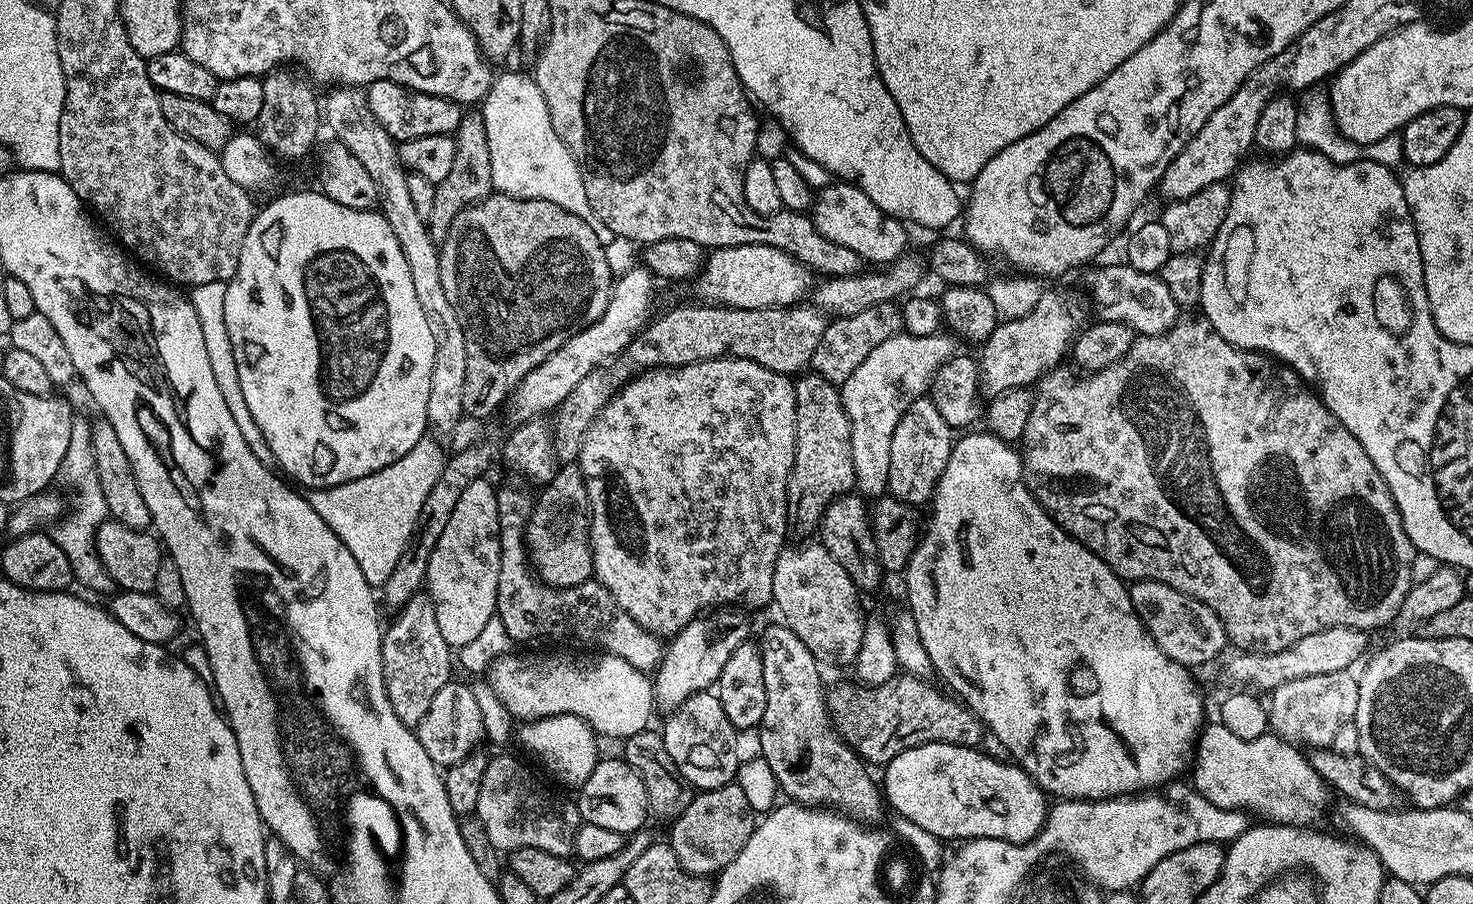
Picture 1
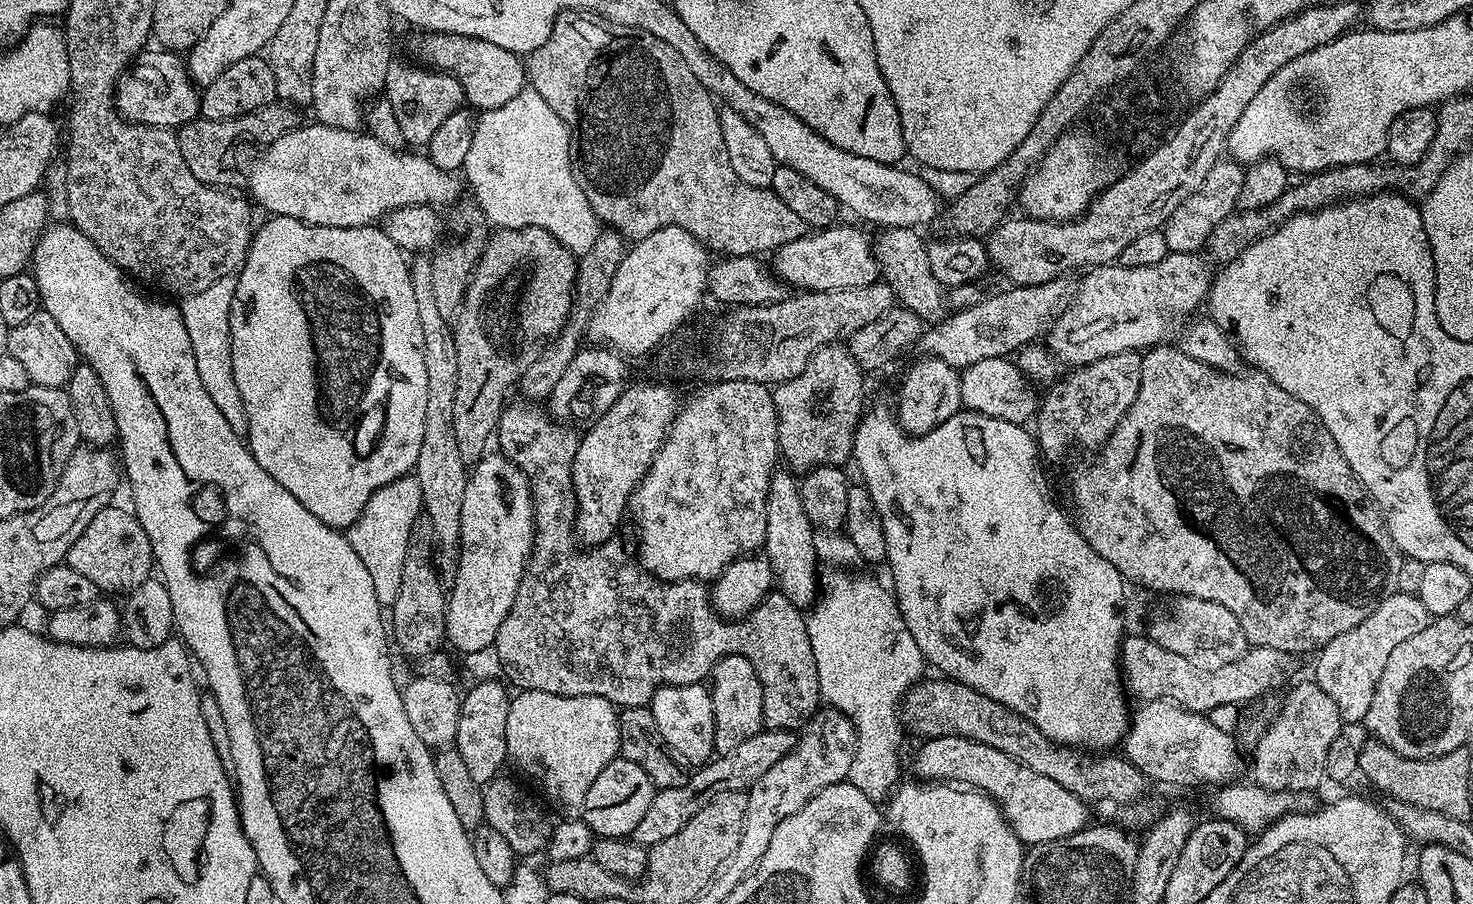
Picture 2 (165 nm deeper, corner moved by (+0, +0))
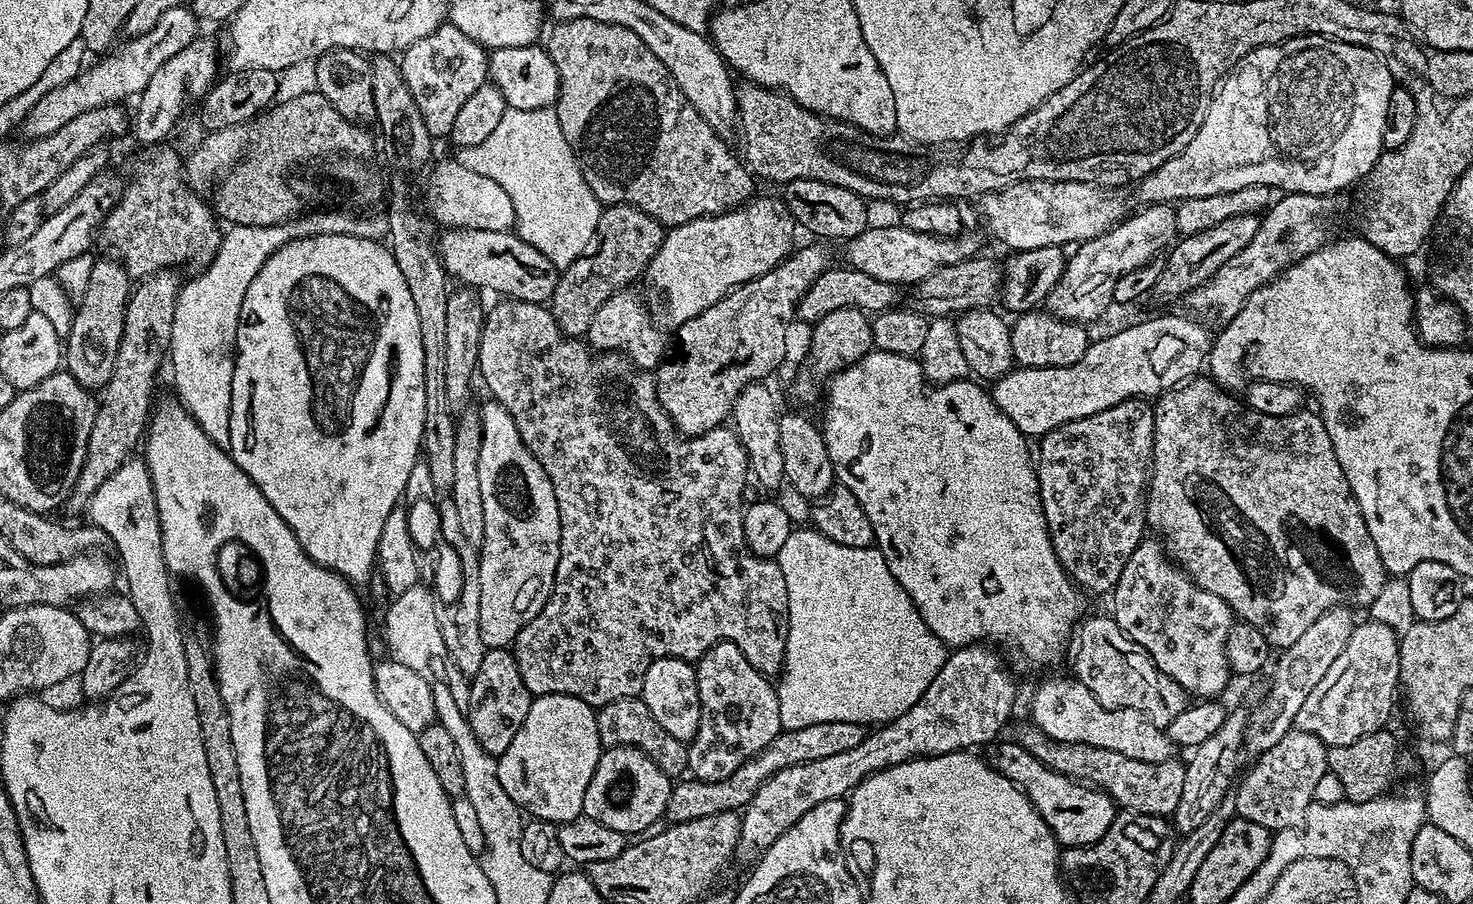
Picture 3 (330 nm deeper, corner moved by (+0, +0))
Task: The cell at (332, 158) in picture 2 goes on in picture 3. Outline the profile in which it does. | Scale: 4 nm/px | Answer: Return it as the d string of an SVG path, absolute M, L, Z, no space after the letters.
M459 159L444 160L441 164L433 163L424 184L423 211L435 221L441 229L465 228L466 230L502 230L515 229L516 215L510 196L494 178L486 178L466 165Z

